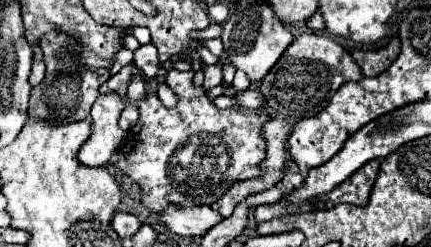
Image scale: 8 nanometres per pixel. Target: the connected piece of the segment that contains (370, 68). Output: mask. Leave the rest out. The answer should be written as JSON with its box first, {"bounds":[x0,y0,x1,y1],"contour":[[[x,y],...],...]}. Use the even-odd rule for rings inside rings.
{"bounds":[351,38,399,76],"contour":[[[393,38],[389,46],[383,48],[355,48],[351,50],[353,60],[361,66],[363,76],[377,76],[389,68],[389,64],[399,54],[399,38]]]}

